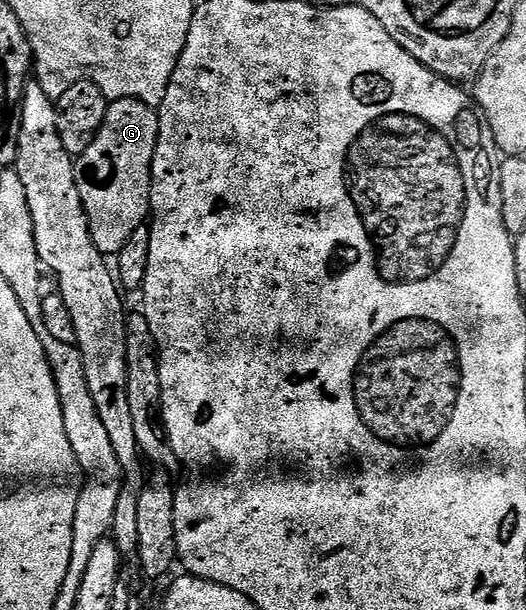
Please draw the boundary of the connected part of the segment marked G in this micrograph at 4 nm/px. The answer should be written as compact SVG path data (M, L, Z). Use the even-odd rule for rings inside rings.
M117 99L108 106L105 113L105 121L101 125L101 129L97 133L97 137L93 141L93 145L89 145L89 149L85 149L83 155L75 159L75 176L77 177L77 193L81 193L81 201L85 205L85 213L89 221L89 229L93 237L93 245L97 245L97 249L105 257L118 256L121 249L125 249L125 241L129 241L129 237L133 237L133 233L137 233L139 227L144 226L148 222L149 212L151 209L151 162L153 161L153 153L157 149L157 137L159 136L159 113L158 110L149 105L145 105L136 99Z

